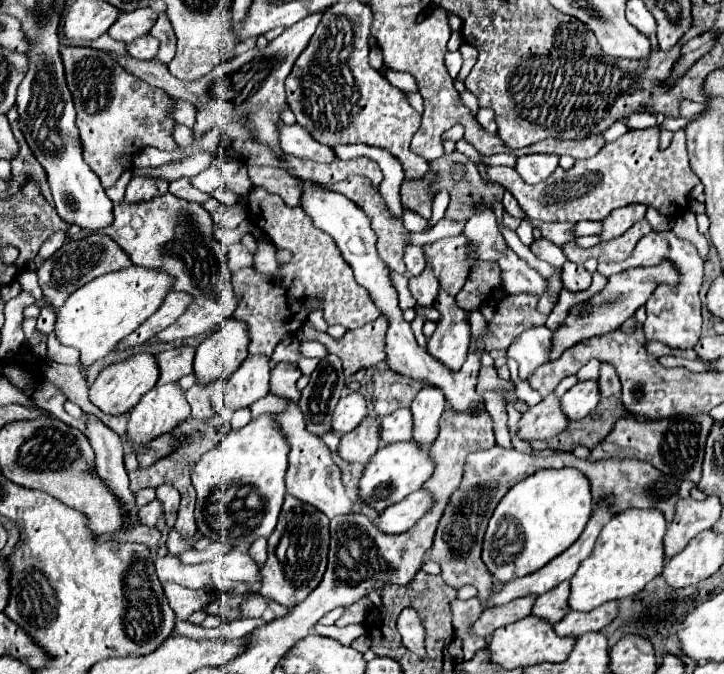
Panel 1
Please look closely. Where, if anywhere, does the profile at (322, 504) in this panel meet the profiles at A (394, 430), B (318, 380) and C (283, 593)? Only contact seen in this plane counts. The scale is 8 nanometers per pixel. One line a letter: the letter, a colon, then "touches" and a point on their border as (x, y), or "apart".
A: apart
B: touches (305, 424)
C: touches (308, 504)

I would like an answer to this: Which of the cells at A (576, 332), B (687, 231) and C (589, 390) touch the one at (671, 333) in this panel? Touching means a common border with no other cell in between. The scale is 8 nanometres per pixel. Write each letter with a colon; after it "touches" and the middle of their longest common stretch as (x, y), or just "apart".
A: touches (664, 282)
B: touches (690, 242)
C: apart

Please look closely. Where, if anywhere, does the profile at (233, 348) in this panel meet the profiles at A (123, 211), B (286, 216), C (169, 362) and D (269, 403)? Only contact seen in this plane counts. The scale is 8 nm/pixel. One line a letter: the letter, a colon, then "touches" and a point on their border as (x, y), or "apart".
A: touches (213, 333)
B: touches (247, 331)
C: touches (193, 361)
D: apart

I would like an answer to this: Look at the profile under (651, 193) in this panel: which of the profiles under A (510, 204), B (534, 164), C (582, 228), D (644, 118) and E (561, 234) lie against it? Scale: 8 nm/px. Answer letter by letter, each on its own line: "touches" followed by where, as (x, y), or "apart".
A: touches (516, 200)
B: touches (535, 182)
C: touches (589, 220)
D: touches (642, 129)
E: touches (549, 221)

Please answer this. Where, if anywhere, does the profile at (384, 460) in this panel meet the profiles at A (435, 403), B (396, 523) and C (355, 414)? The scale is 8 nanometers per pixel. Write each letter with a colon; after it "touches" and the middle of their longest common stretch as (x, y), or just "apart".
A: touches (418, 444)
B: touches (401, 500)
C: apart

